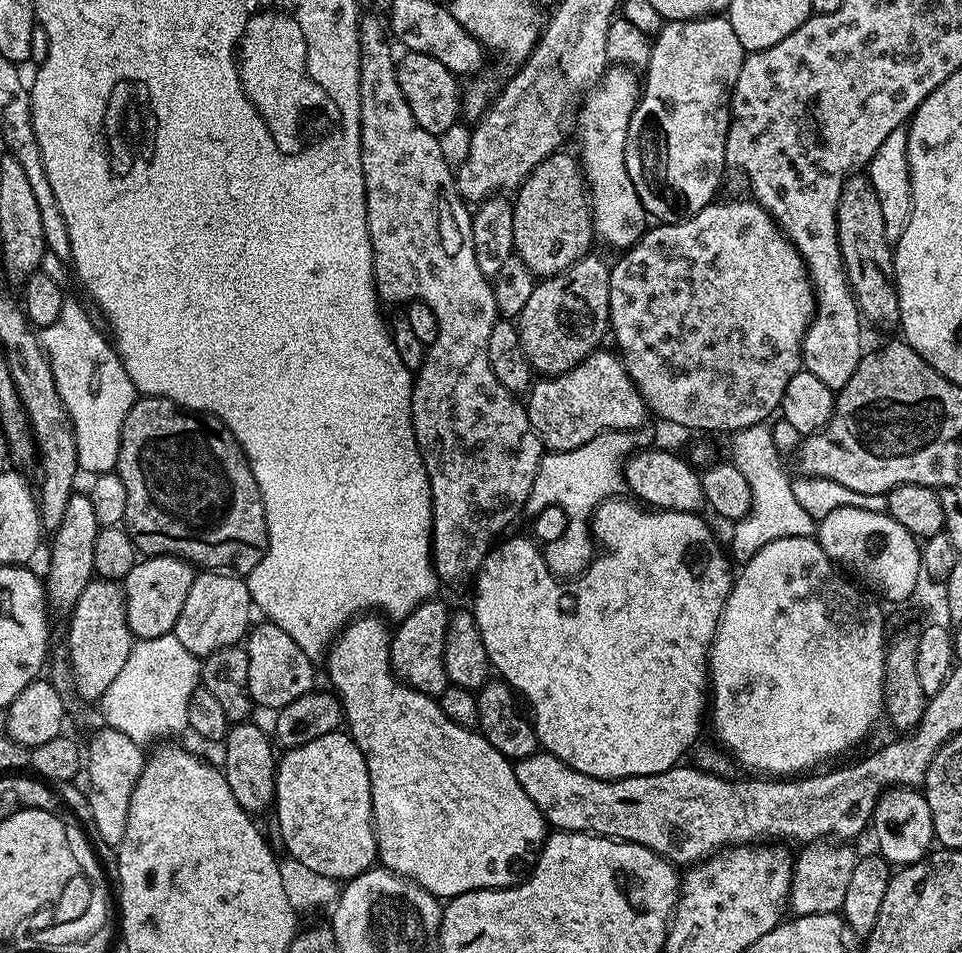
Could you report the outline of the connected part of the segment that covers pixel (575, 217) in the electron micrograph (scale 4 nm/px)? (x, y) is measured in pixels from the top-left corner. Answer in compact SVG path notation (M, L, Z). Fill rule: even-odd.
M557 150L546 157L514 192L516 200L512 204L512 246L515 255L526 262L528 269L537 278L556 276L566 271L571 264L589 255L591 248L588 247L594 241L590 189L584 179L584 169L573 153L571 156L564 151Z

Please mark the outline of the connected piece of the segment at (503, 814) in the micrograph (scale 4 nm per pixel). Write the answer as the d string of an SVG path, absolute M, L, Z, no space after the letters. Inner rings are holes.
M361 614L344 625L344 629L332 641L332 647L326 653L328 680L333 684L331 687L334 689L334 695L338 697L340 707L344 710L343 723L346 725L346 731L352 737L353 742L359 744L362 754L366 758L366 766L370 774L370 794L372 795L372 826L376 829L376 854L379 863L389 872L397 872L399 876L412 880L418 886L425 888L430 895L437 898L461 896L467 892L476 892L479 888L509 887L508 863L511 860L518 859L519 856L526 855L528 844L540 846L546 839L544 816L538 810L538 806L534 806L530 794L526 794L526 790L522 790L522 786L518 786L513 761L502 755L498 750L494 750L494 746L490 746L488 739L479 731L463 728L454 722L450 722L450 718L446 718L446 714L442 714L439 703L433 697L422 694L406 684L401 684L396 679L396 674L392 670L390 628L387 628L387 626L389 627L379 615Z

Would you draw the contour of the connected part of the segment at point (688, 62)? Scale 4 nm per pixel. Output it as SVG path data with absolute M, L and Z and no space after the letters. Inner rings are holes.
M722 14L714 16L704 16L692 20L672 20L662 24L663 28L658 36L655 35L653 39L651 56L649 64L645 69L644 83L642 86L642 95L640 103L636 105L634 114L628 123L628 134L624 137L624 168L628 171L628 176L636 176L636 180L632 185L638 194L638 198L642 202L645 213L649 217L653 216L653 221L662 224L677 224L683 220L689 220L694 214L698 214L698 210L702 210L705 206L713 203L717 199L716 191L720 188L720 179L726 173L726 165L728 159L726 158L726 134L728 133L729 122L731 120L731 101L732 92L736 88L738 76L741 73L742 62L746 55L744 47L735 37L734 28L730 25L727 17ZM652 124L656 124L656 128L662 131L662 142L668 144L669 155L664 156L664 180L668 180L668 184L672 184L672 188L676 188L676 192L652 192L652 188L648 188L648 184L644 184L644 156L640 156L640 140L644 140L644 128L652 128Z

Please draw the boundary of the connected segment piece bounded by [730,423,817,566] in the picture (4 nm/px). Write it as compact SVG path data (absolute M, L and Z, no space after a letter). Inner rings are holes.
M767 423L755 424L743 428L740 432L731 433L732 456L730 463L742 470L752 495L752 510L741 520L735 521L732 528L732 548L730 556L737 565L747 564L750 558L762 546L782 538L798 538L799 536L815 537L817 521L813 520L802 506L798 506L798 498L794 498L792 480L784 473L782 454L774 446L771 427Z

